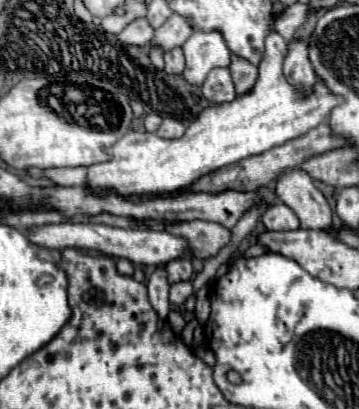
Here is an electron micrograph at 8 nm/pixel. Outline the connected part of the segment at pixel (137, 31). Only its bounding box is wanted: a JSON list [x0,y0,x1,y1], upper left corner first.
[118,18,154,46]

